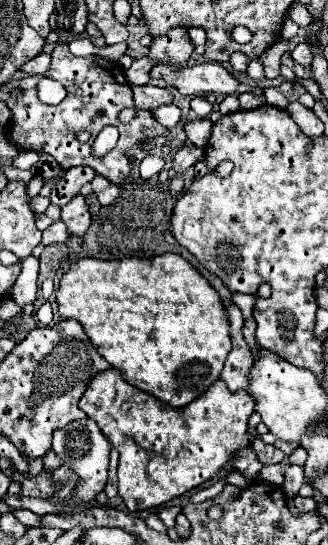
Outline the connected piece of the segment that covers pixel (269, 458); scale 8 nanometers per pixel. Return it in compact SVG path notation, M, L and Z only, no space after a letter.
M255 438L253 440L253 448L255 448L255 452L257 452L257 456L259 456L259 460L263 462L263 464L279 464L283 458L285 458L285 454L281 452L281 450L277 450L275 446L267 446L263 440L259 440L259 438Z

